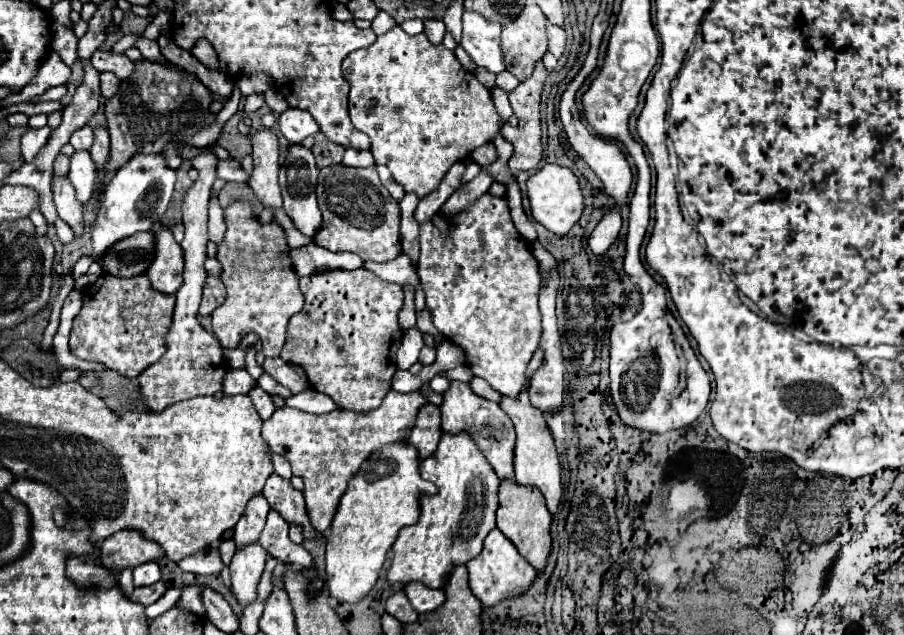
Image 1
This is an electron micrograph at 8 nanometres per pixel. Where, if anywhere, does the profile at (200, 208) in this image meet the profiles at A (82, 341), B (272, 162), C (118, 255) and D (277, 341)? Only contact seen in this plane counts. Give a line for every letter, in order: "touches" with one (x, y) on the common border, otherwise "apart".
A: touches (165, 339)
B: apart
C: apart
D: touches (217, 339)

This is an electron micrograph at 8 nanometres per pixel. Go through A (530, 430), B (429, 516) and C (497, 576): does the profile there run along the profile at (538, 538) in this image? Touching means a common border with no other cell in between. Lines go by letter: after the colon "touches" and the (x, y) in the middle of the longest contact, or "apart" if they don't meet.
A: touches (538, 489)
B: touches (497, 502)
C: touches (516, 548)

